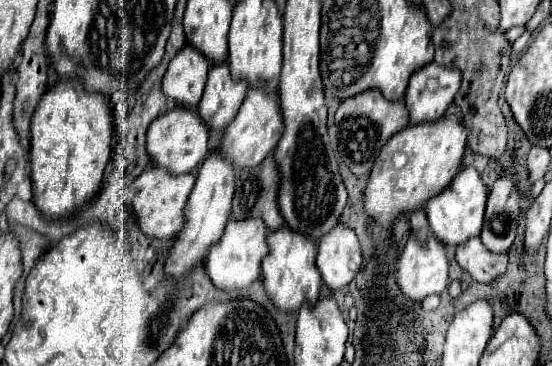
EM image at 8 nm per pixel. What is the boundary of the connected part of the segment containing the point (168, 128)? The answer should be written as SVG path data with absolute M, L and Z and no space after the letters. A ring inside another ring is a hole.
M176 105L174 109L166 111L158 119L154 119L148 127L148 155L152 161L160 167L166 167L170 173L190 173L194 167L202 163L202 159L208 153L208 137L210 129L204 129L200 125L200 117L196 117L196 111L184 109L182 105Z

